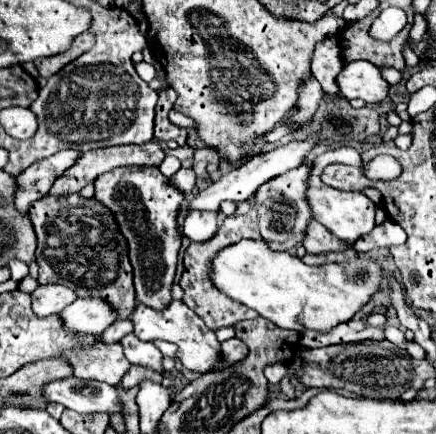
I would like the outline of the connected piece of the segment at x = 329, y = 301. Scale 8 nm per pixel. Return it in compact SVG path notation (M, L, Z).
M243 239L217 251L211 261L211 283L231 297L255 309L283 329L329 331L337 323L349 321L367 299L381 287L383 267L371 259L351 259L345 265L309 267L299 257L271 251L263 241Z

